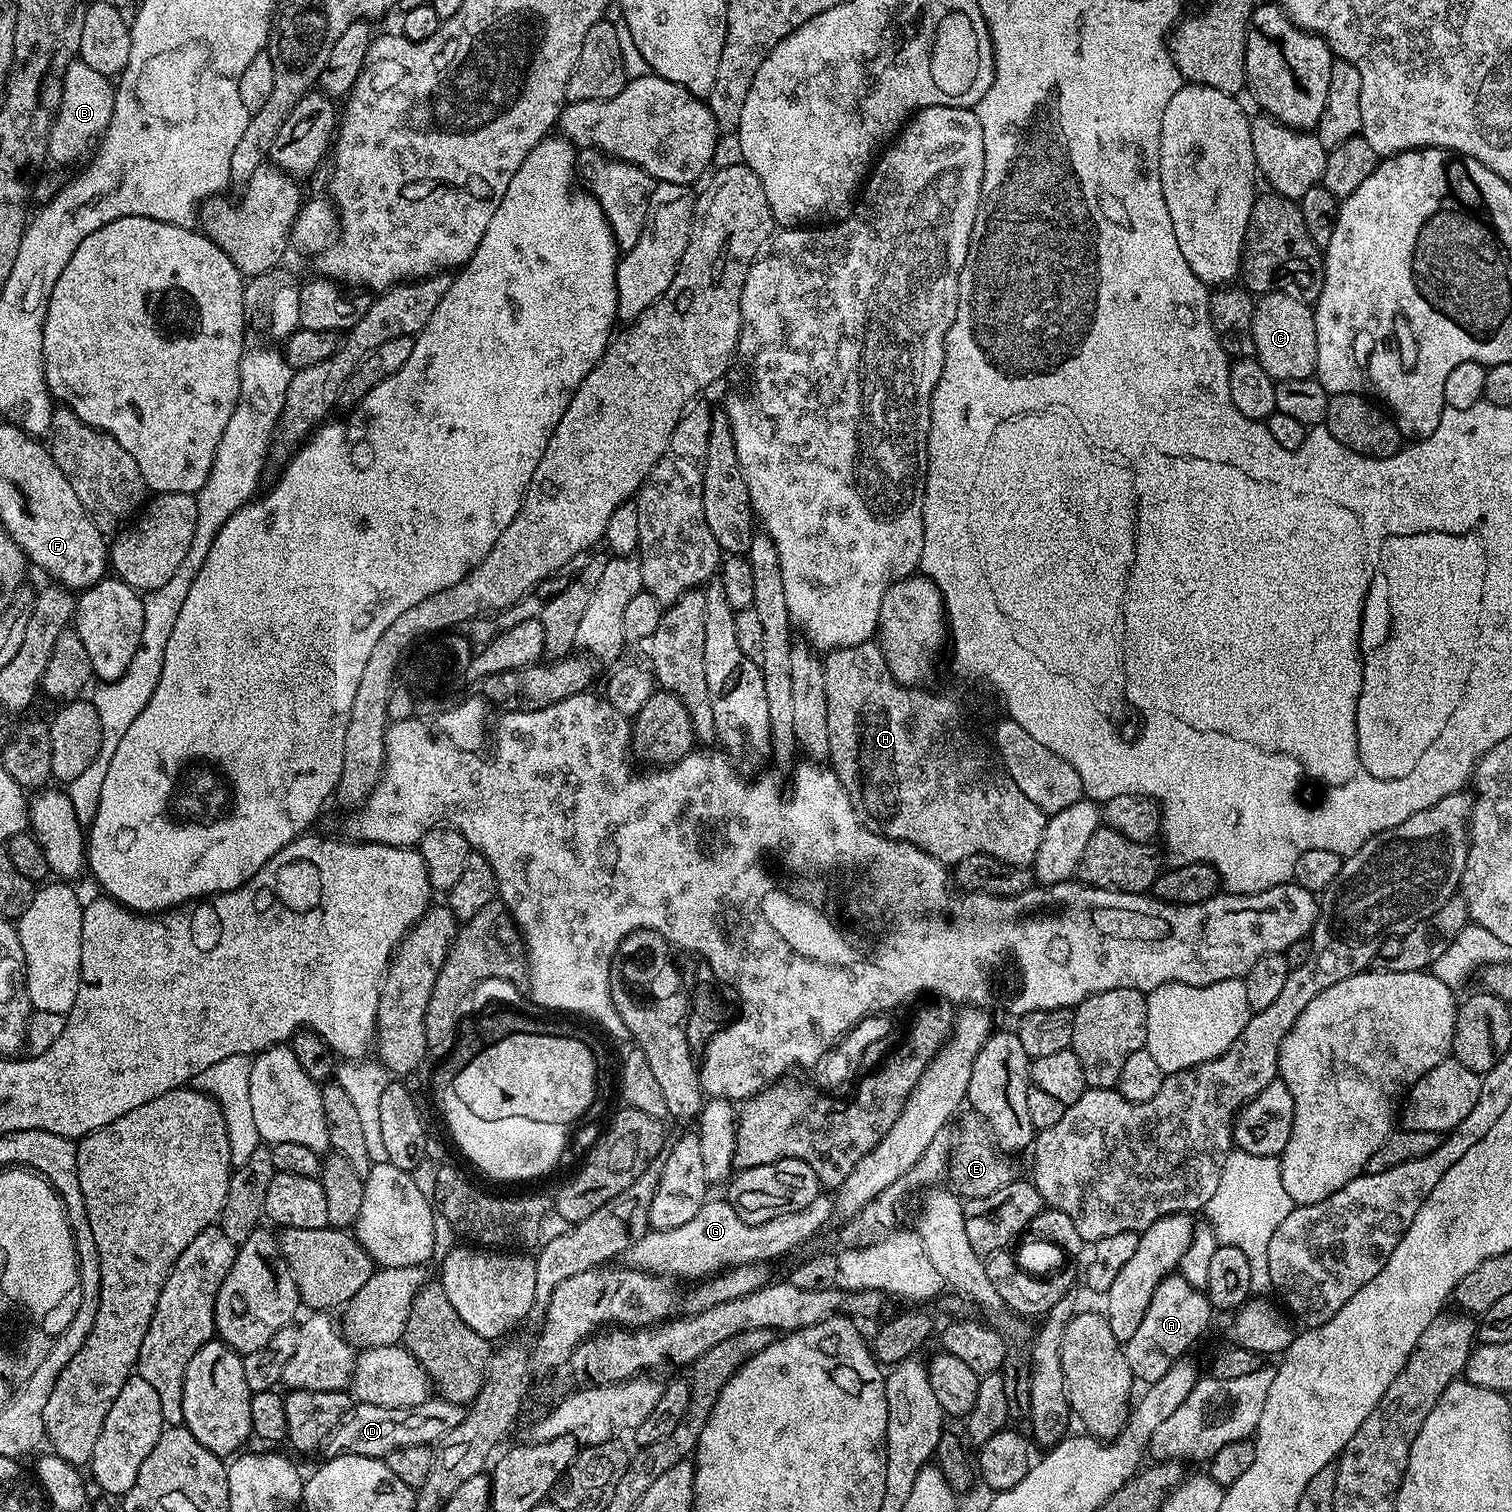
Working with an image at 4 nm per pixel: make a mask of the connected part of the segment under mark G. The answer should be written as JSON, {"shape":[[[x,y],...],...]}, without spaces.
{"shape":[[[827,1195],[816,1196],[807,1208],[770,1218],[761,1224],[743,1220],[727,1199],[709,1199],[700,1207],[698,1214],[686,1222],[686,1226],[649,1230],[627,1248],[622,1260],[627,1267],[637,1268],[640,1272],[651,1272],[665,1278],[681,1276],[684,1280],[692,1279],[692,1282],[709,1277],[725,1266],[769,1262],[802,1247],[828,1219],[833,1219],[834,1200]]]}

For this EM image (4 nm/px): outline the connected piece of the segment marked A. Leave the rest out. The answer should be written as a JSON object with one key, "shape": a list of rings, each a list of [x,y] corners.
{"shape":[[[1171,1274],[1161,1281],[1153,1292],[1150,1304],[1146,1308],[1138,1330],[1122,1344],[1128,1369],[1141,1385],[1147,1386],[1158,1382],[1176,1360],[1185,1355],[1184,1352],[1212,1324],[1214,1309],[1207,1295],[1201,1289],[1190,1286],[1186,1278],[1179,1274]]]}

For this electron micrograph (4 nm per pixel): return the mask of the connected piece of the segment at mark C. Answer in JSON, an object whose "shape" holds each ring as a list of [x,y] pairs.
{"shape":[[[1269,292],[1255,301],[1256,309],[1252,319],[1255,359],[1279,382],[1290,378],[1309,378],[1316,371],[1318,338],[1316,317],[1313,309],[1294,298],[1289,292]]]}

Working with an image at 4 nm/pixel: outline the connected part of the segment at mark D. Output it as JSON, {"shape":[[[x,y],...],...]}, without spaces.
{"shape":[[[429,1398],[409,1408],[387,1408],[356,1402],[324,1441],[322,1452],[328,1458],[346,1454],[386,1458],[402,1446],[436,1446],[446,1434],[450,1434],[450,1430],[454,1430],[454,1426],[461,1424],[465,1413],[465,1405],[443,1398]]]}

